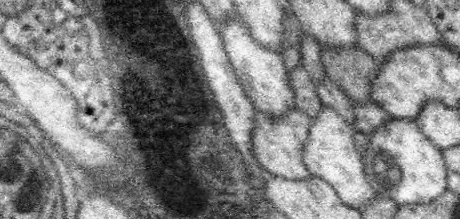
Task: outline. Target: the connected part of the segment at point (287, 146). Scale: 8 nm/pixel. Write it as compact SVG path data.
M289 108L287 114L283 114L281 118L267 118L263 112L255 112L251 150L257 162L269 172L273 172L277 178L289 178L289 180L313 178L313 172L309 172L309 168L303 164L303 152L305 152L305 142L309 138L309 126L311 126L311 118L297 108Z

